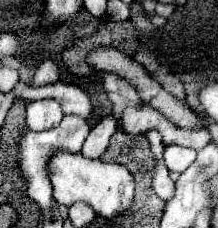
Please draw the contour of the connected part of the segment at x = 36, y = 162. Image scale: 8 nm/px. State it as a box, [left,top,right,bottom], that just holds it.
[19,115,89,183]

